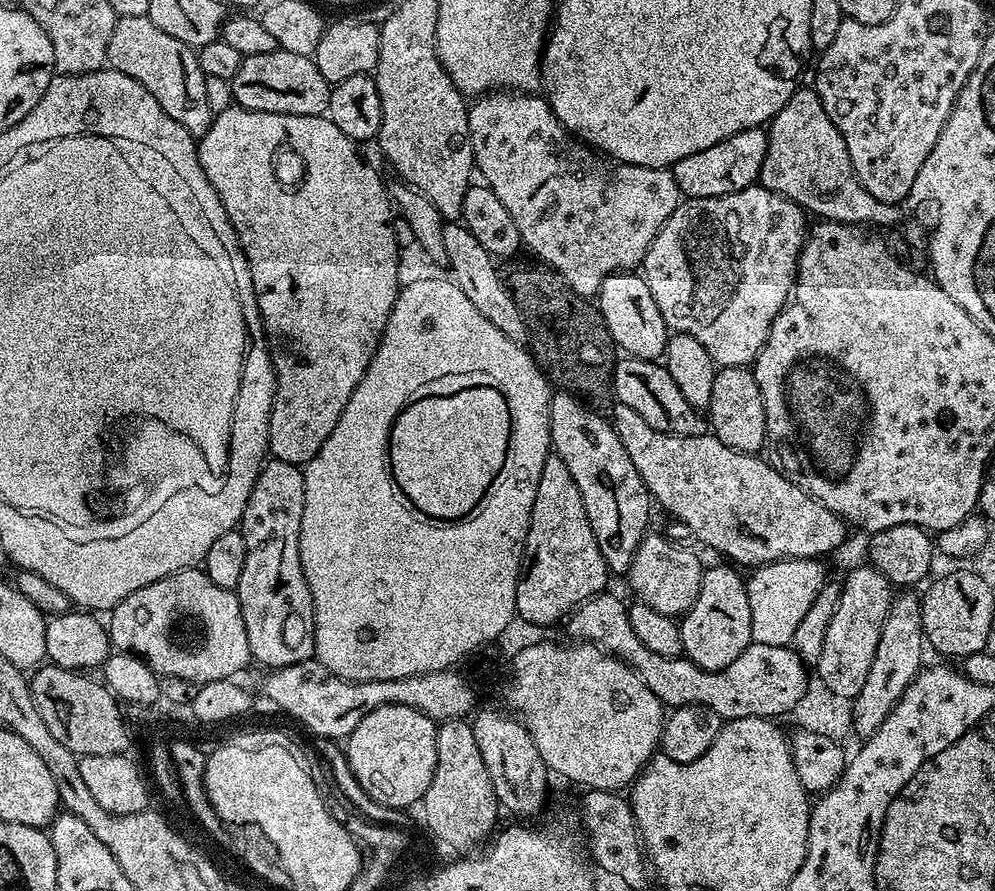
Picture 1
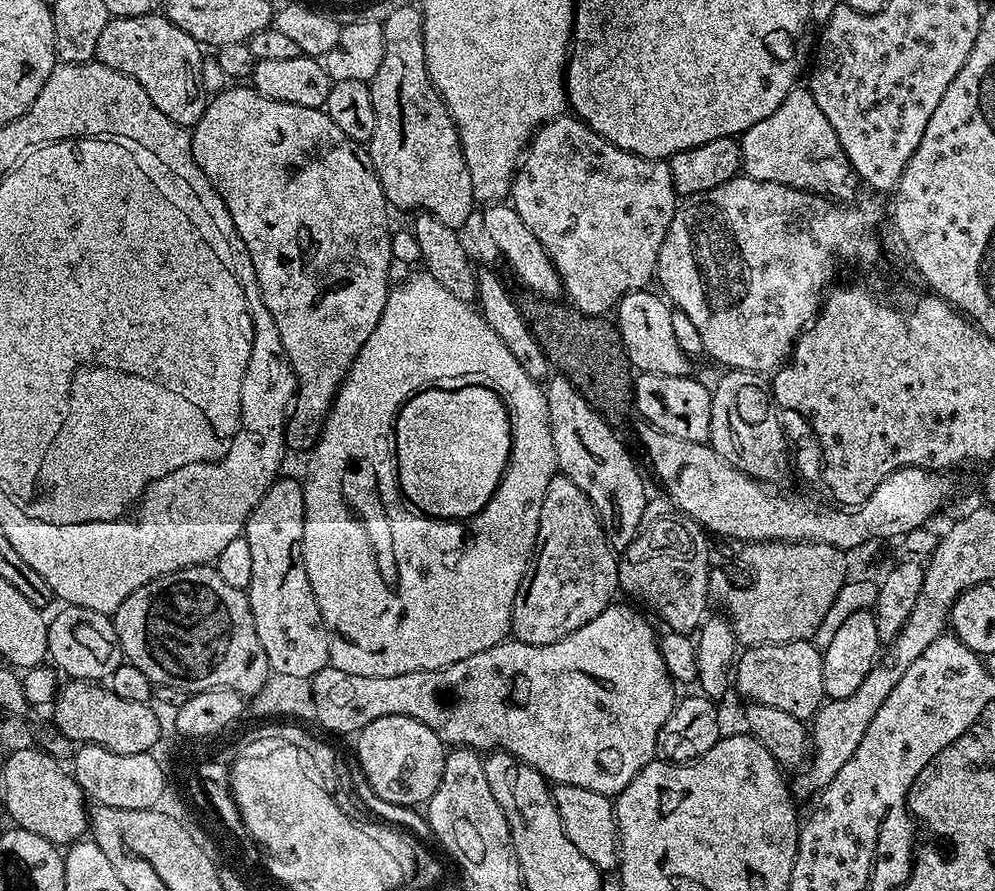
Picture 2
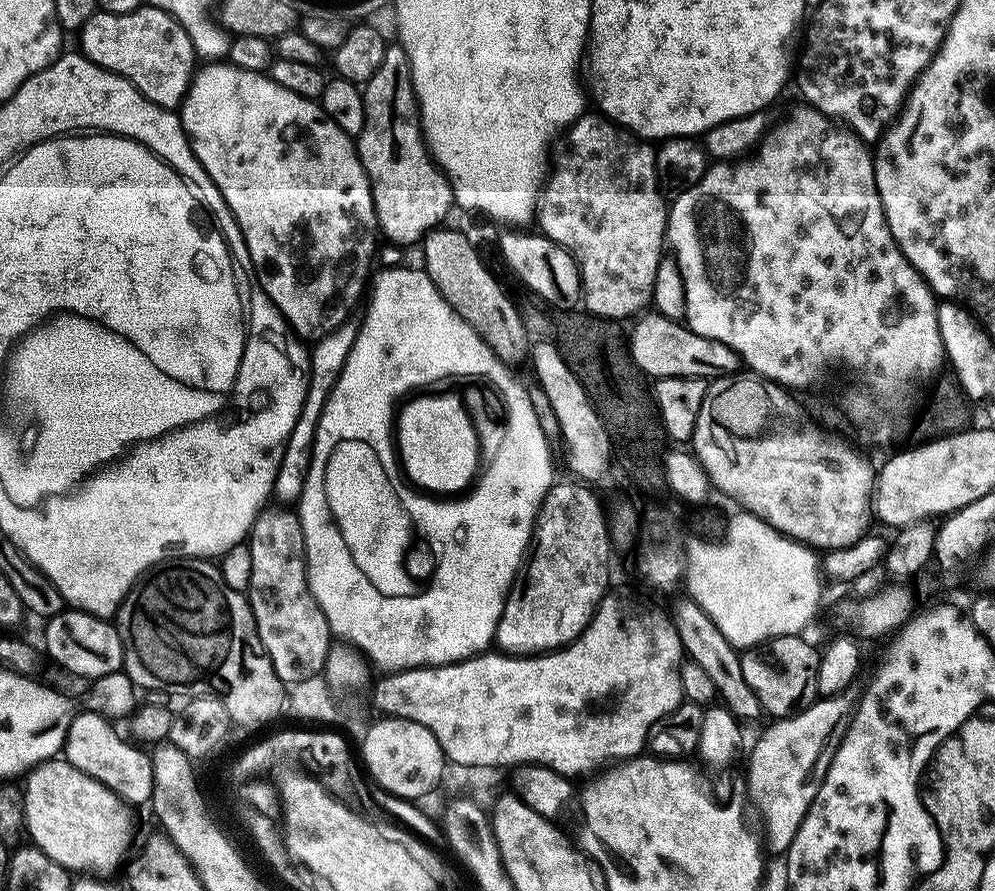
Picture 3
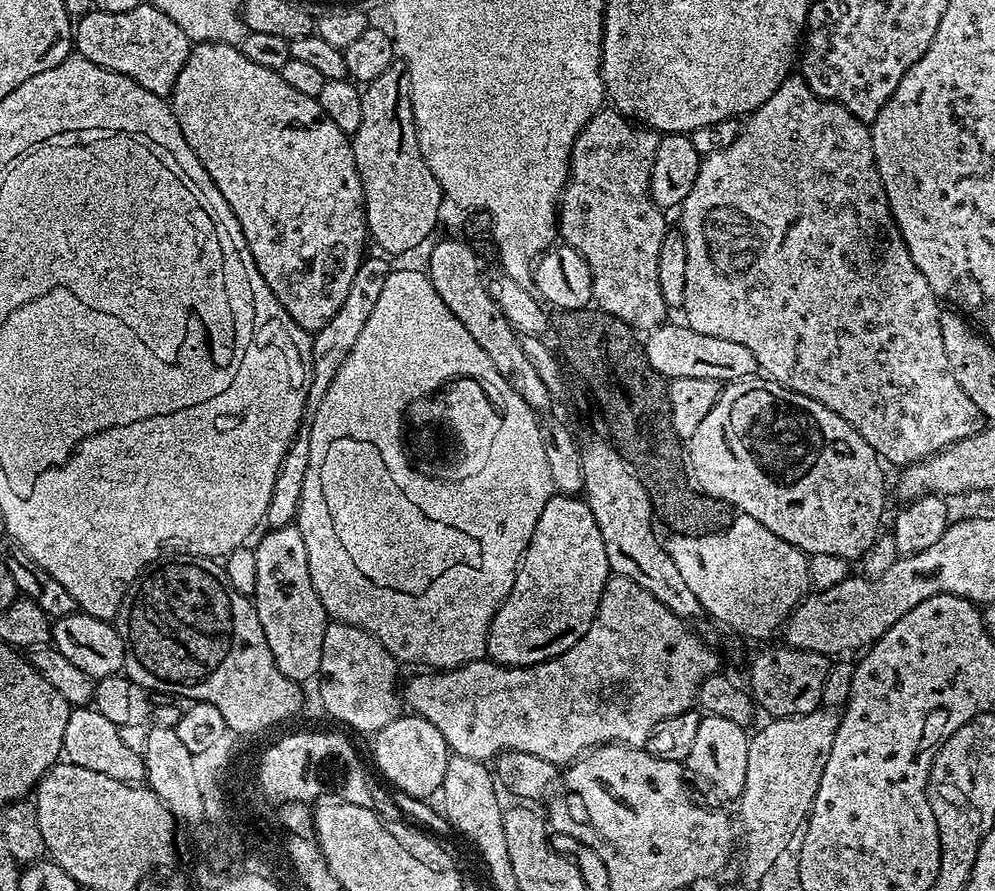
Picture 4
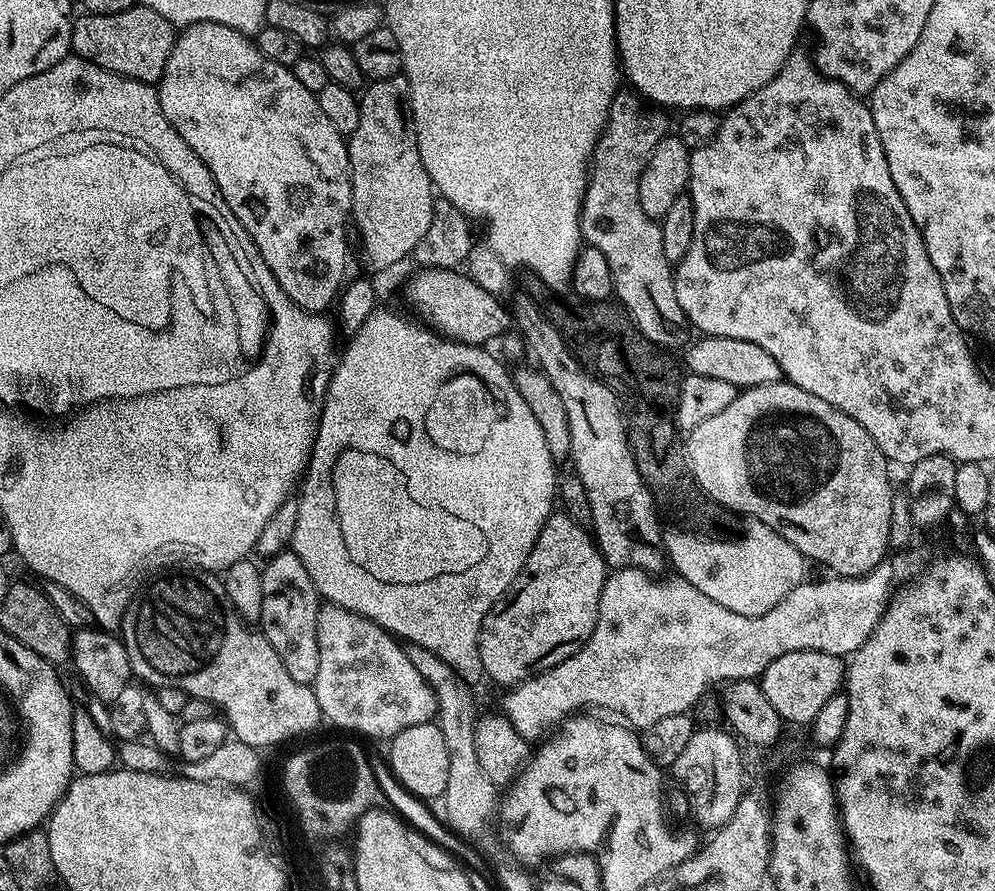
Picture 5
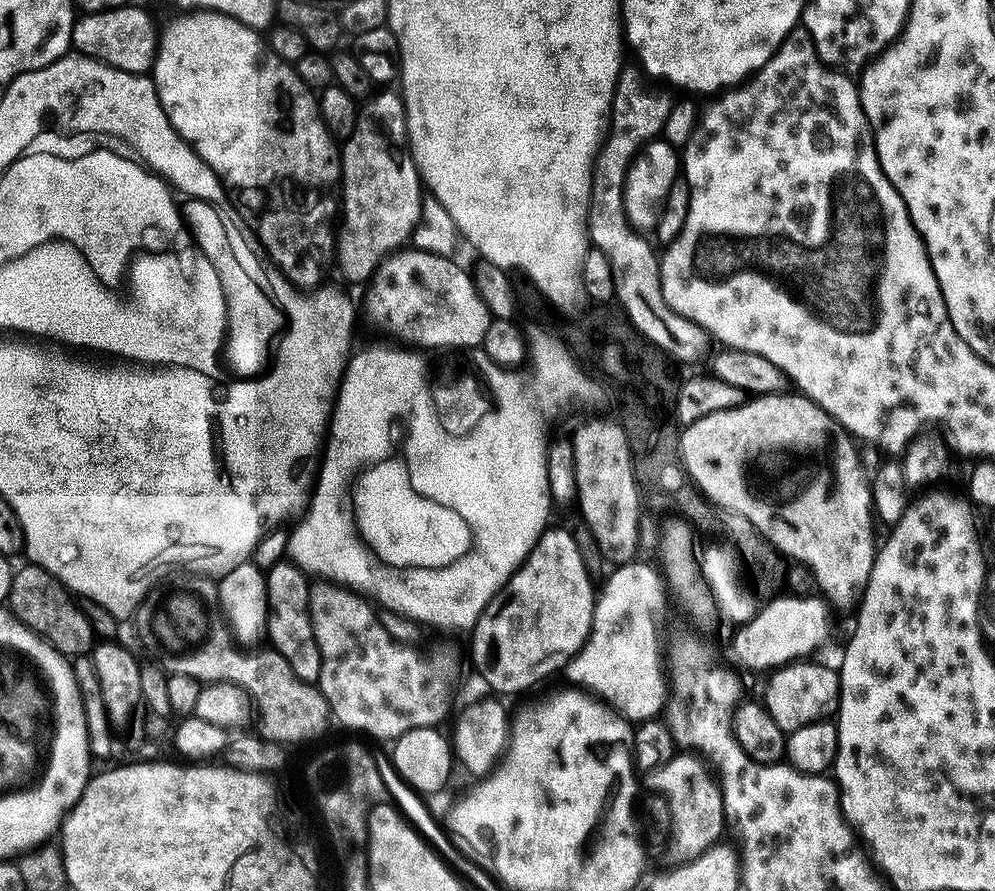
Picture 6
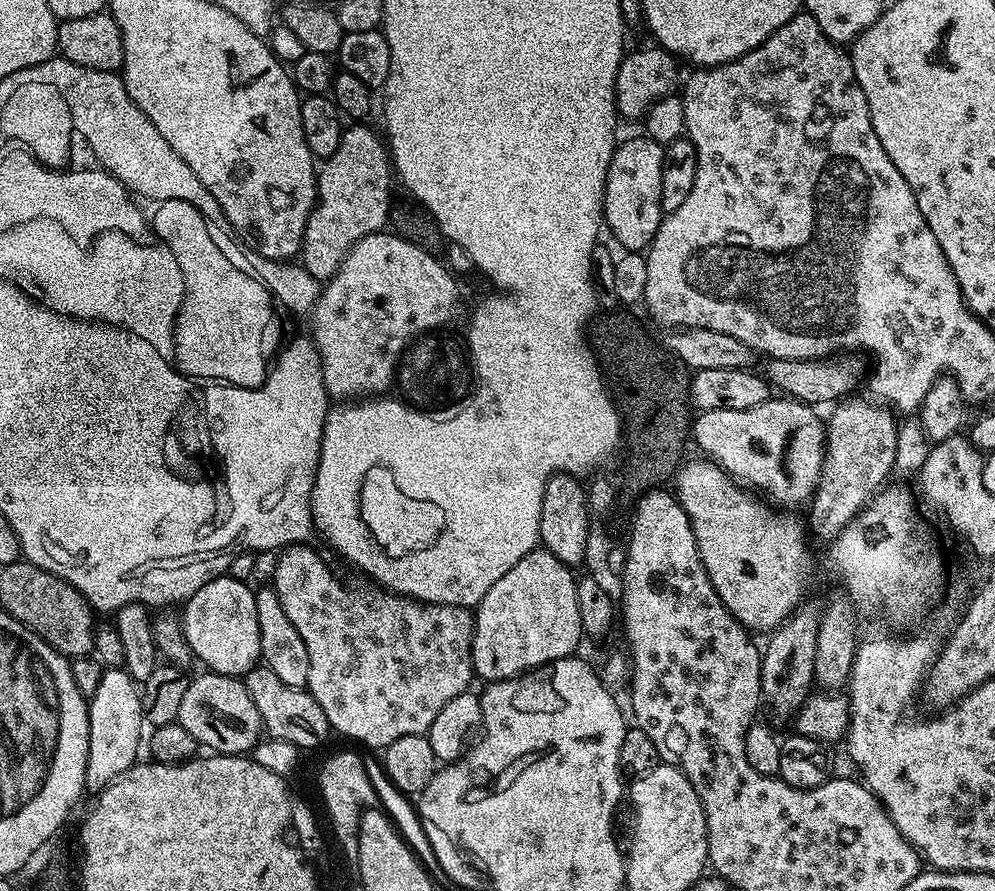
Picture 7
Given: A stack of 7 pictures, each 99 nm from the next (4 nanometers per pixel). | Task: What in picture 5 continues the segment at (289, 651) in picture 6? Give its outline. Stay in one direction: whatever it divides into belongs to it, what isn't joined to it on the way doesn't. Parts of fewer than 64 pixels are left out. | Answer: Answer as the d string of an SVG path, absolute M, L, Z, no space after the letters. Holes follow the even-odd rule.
M291 550L280 552L277 556L267 557L266 563L260 568L260 581L262 582L262 606L258 617L262 635L268 639L270 646L282 658L282 666L290 670L290 678L294 682L311 685L318 674L318 630L316 629L316 614L318 611L318 585L313 582L308 568L302 566L298 554Z

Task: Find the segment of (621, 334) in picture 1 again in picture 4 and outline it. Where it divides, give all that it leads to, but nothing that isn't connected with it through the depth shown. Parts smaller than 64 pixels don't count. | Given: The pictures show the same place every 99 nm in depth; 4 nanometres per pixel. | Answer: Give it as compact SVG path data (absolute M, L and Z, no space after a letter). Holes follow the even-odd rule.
M665 322L647 333L642 347L644 357L669 381L678 378L714 378L721 382L746 380L758 372L754 354L742 346L742 342L730 342L730 338L714 338L710 334L698 334L698 330L683 323Z

